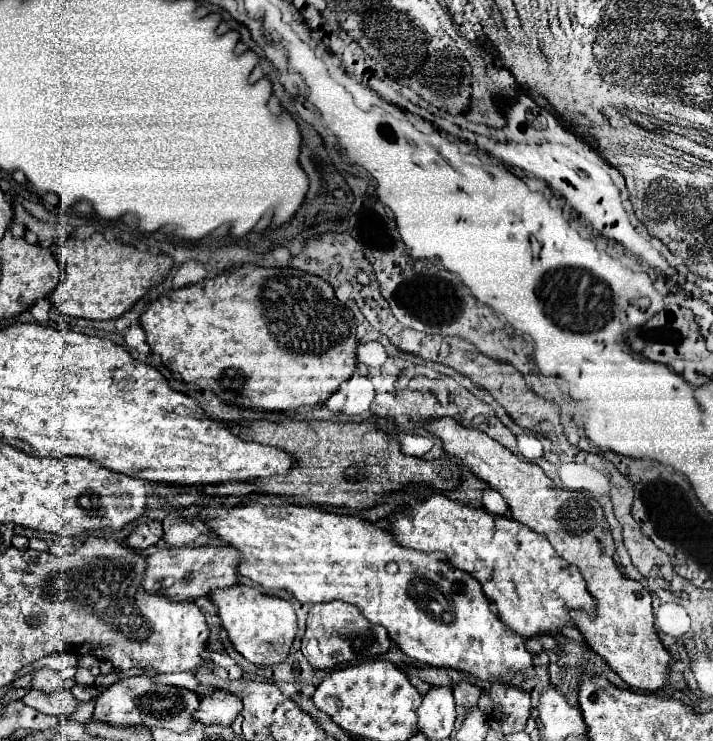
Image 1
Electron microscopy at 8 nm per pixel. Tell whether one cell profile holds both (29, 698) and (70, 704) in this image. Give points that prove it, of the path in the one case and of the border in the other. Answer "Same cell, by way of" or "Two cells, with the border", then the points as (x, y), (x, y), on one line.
Same cell, by way of (50, 710)

